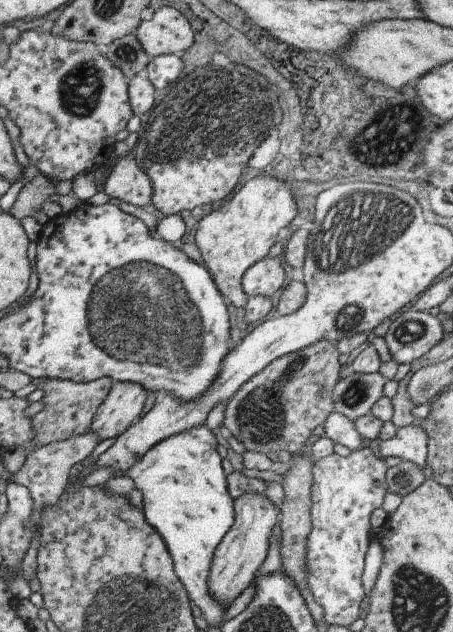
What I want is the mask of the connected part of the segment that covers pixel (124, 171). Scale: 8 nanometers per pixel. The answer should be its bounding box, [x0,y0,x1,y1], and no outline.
[103,154,152,209]

